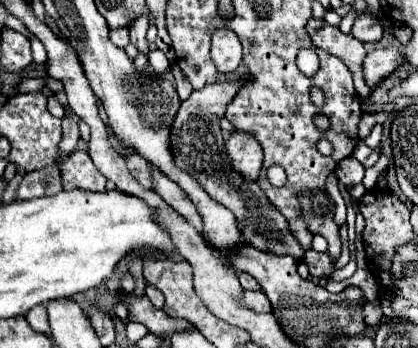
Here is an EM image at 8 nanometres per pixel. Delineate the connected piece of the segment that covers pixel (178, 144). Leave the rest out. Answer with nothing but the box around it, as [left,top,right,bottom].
[170,75,304,259]

